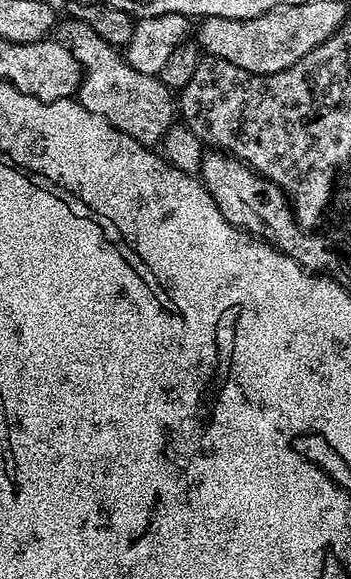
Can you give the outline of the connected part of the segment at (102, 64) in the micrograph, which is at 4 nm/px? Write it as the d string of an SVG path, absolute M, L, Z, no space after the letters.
M68 17L64 23L62 20L58 24L57 31L64 35L60 36L83 69L77 102L89 109L89 113L105 117L109 125L121 129L121 133L133 137L141 145L154 148L162 144L169 129L177 123L177 99L171 88L162 83L158 75L137 73L137 69L133 69L133 65L129 65L116 48L97 37L97 33L89 25L85 25L85 21Z

